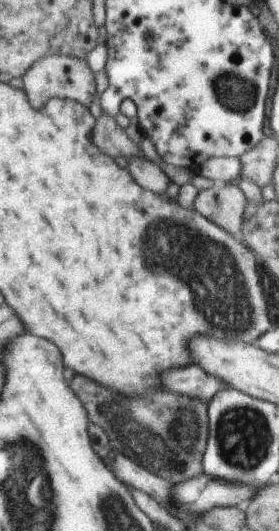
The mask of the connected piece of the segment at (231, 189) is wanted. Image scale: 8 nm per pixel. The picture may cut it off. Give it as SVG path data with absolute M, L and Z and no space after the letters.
M236 182L215 184L197 191L192 208L224 231L234 235L239 233L242 226L244 207L248 202Z

